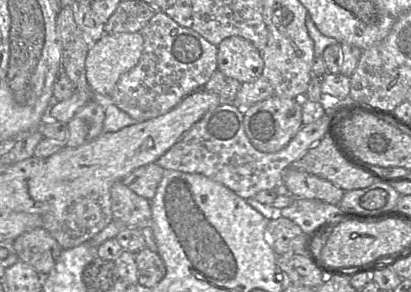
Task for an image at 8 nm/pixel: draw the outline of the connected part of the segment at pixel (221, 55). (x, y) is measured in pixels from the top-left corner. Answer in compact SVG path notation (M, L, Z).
M231 36L217 45L217 69L238 82L254 82L262 75L261 52L248 40Z

